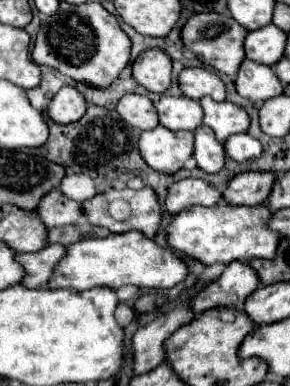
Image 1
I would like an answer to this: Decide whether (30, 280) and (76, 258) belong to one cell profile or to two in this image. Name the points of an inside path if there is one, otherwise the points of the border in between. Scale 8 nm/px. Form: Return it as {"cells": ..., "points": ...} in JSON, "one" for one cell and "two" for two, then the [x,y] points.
{"cells":"two","points":[[48,285],[50,278],[54,275],[56,266],[67,254],[67,247]]}

